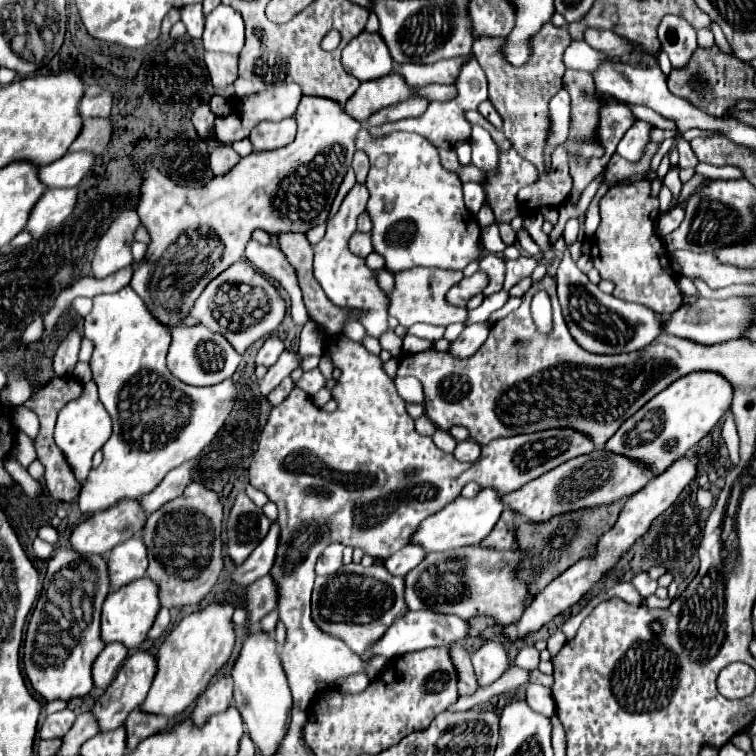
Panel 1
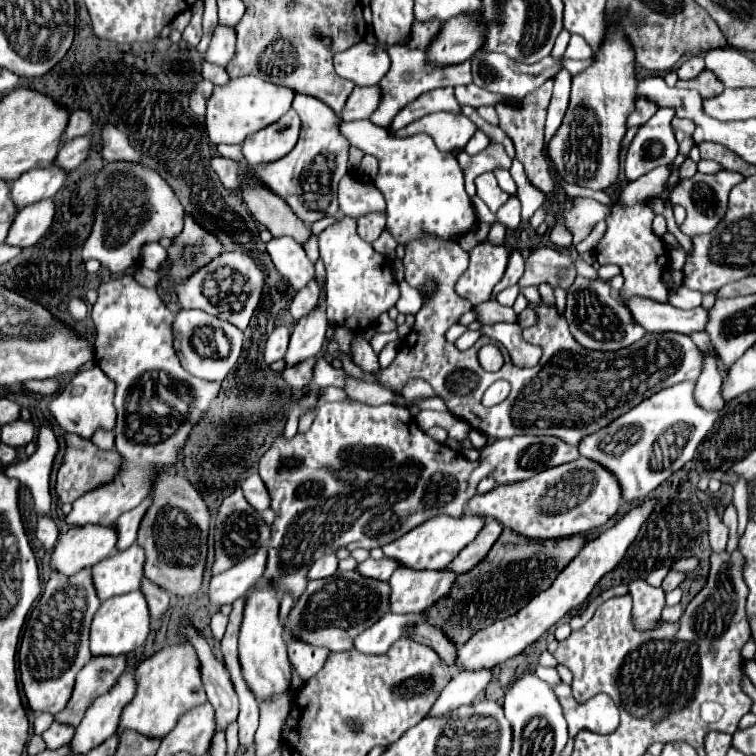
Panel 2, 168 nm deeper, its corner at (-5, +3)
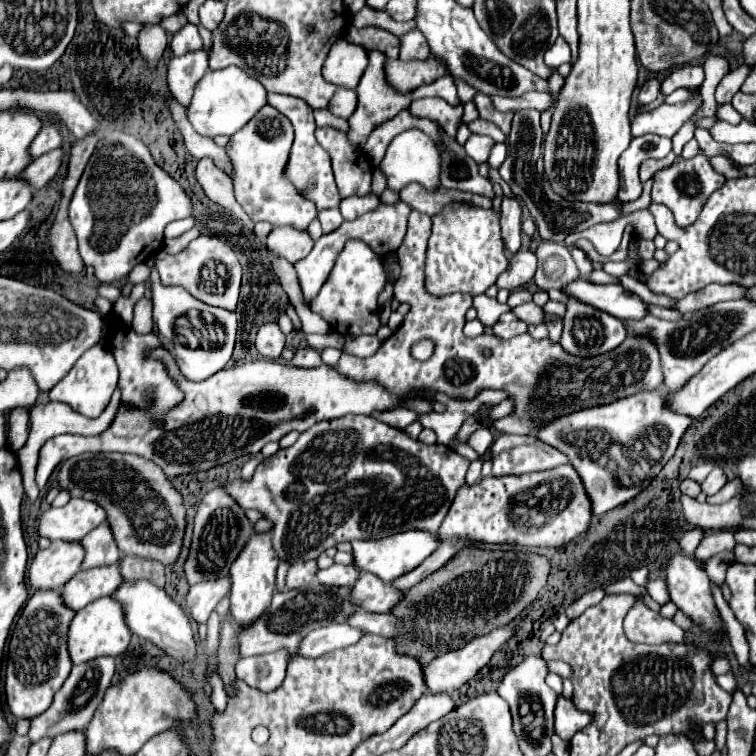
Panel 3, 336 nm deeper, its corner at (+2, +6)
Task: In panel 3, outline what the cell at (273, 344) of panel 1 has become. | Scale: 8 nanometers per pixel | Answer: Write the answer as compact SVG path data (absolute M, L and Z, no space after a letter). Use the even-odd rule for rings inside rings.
M276 322L264 324L256 334L256 350L270 360L278 360L284 348L284 334Z

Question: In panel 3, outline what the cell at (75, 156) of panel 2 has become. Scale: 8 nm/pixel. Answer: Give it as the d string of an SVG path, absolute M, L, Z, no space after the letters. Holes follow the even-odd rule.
M56 148L40 158L34 158L30 162L30 166L24 170L22 178L28 178L28 182L32 182L32 186L36 188L42 188L46 186L58 172L60 164L62 164L62 158L64 158L64 150L62 148Z

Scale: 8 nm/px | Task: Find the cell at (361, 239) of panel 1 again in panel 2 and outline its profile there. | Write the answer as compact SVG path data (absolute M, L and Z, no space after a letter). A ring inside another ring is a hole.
M367 213L363 217L357 217L357 233L361 239L373 243L381 231L385 229L385 213Z

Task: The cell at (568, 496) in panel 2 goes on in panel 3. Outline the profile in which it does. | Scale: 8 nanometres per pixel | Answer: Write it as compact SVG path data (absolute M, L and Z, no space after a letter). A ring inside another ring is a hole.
M570 464L522 476L488 476L474 486L458 490L440 530L440 540L462 538L488 544L562 546L588 530L592 522L592 502L582 478Z

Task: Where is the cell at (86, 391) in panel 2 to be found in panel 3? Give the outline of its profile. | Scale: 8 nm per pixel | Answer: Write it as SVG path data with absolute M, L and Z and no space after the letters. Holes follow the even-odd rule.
M98 344L98 346L90 348L88 352L84 352L84 356L72 366L72 370L50 390L50 400L64 402L74 412L96 418L96 414L100 414L100 410L104 410L104 406L110 402L116 382L118 382L116 362L114 362L112 354L108 354L108 350L104 350L104 346Z

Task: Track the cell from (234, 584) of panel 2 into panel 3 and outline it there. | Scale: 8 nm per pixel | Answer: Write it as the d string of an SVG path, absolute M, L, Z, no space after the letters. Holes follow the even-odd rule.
M230 576L206 580L200 584L194 584L186 596L186 604L190 608L192 618L202 624L210 618L214 606L230 594Z

